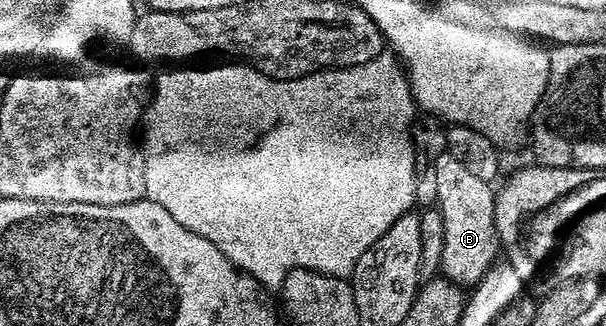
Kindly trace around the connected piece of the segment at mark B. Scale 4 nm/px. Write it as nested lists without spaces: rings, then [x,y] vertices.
[[[443,154],[436,157],[432,161],[432,171],[436,182],[434,198],[444,226],[441,275],[451,284],[476,285],[496,263],[496,253],[500,248],[494,229],[495,189],[491,182],[472,174],[461,155]]]

